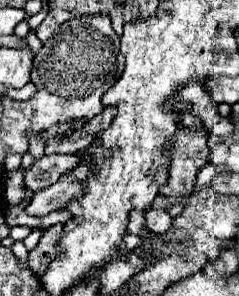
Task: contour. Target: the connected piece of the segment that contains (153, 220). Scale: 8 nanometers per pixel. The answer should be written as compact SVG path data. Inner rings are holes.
M148 209L146 211L146 229L154 233L166 233L170 229L172 217L164 209Z

